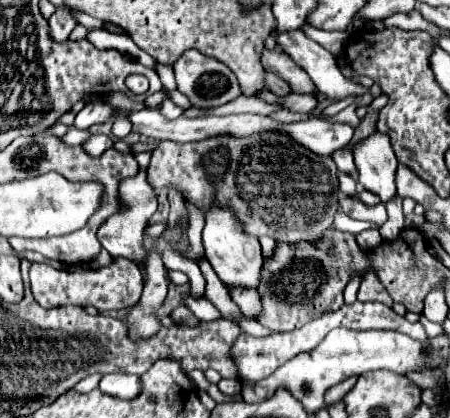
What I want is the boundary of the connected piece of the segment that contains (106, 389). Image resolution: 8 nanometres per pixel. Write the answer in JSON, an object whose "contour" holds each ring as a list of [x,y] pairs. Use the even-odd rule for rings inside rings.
{"contour":[[[105,375],[99,383],[103,393],[117,395],[121,399],[135,399],[141,393],[141,377],[135,375]]]}

